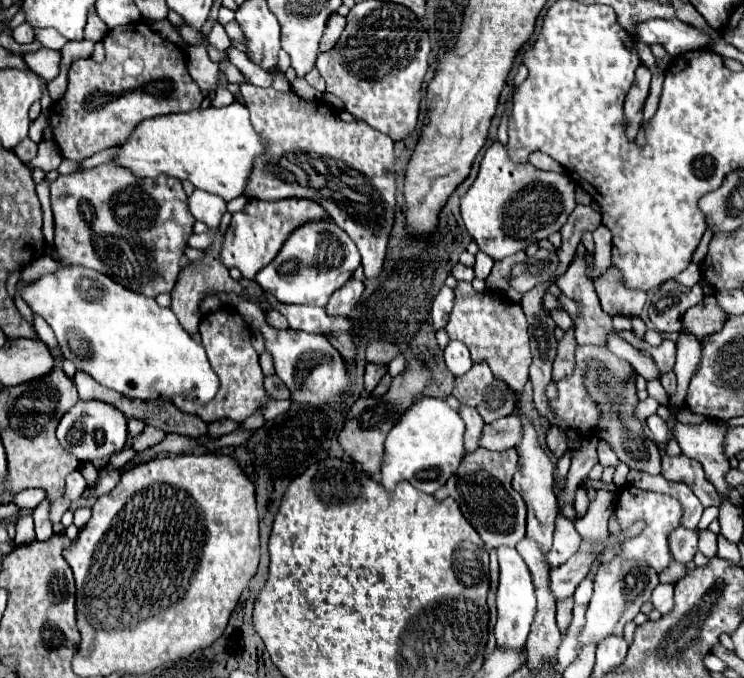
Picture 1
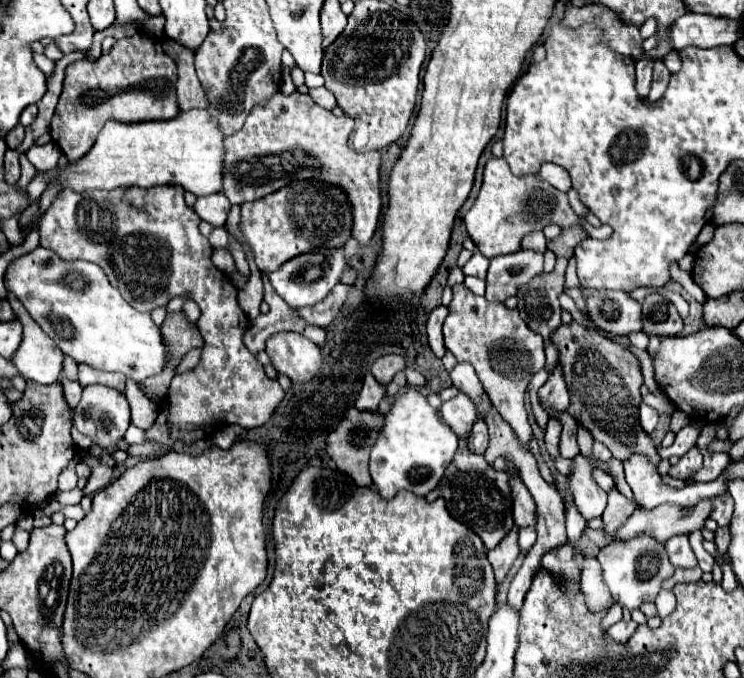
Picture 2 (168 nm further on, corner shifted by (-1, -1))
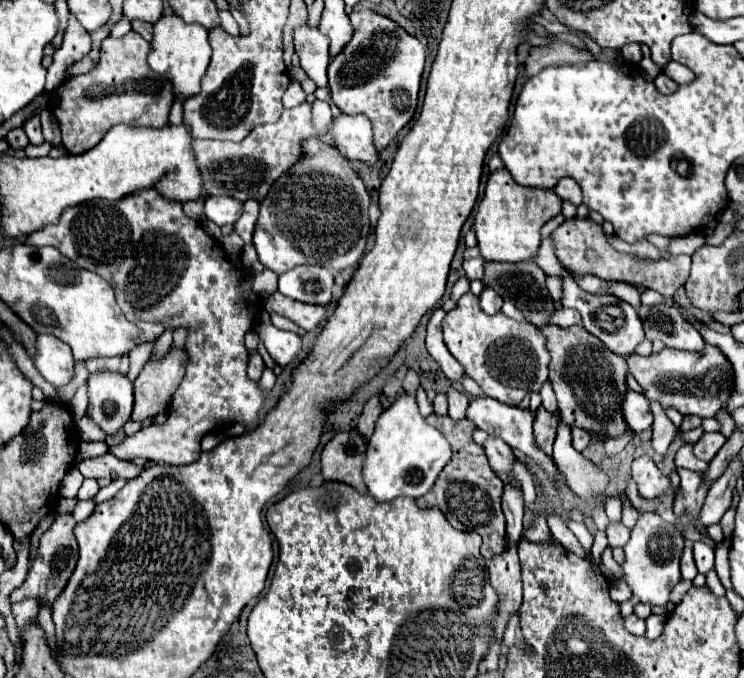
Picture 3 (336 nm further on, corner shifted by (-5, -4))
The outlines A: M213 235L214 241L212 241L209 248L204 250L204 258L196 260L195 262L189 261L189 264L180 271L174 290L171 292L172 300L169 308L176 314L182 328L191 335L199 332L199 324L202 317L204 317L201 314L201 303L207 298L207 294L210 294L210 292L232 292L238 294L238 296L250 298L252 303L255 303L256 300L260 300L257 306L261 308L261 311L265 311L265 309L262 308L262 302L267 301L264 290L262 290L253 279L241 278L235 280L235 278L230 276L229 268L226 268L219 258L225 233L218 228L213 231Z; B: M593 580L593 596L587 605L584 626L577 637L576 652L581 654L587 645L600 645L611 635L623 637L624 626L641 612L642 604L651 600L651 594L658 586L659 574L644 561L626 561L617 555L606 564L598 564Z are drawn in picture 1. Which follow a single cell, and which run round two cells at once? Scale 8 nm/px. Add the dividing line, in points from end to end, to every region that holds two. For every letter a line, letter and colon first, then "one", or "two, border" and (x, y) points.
A: one
B: one

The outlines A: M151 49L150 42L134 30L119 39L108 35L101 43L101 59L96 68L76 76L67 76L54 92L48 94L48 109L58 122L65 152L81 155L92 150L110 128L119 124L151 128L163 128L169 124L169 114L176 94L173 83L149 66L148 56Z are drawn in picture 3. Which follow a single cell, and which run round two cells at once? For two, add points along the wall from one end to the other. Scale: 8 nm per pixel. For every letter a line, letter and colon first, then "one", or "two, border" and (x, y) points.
A: one

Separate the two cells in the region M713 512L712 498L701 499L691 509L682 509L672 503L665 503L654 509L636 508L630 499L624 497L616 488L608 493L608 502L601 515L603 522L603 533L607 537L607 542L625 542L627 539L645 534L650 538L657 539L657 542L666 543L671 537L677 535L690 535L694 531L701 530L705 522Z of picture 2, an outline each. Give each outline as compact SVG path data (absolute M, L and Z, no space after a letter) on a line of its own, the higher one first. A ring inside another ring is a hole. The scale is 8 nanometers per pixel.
M616 488L608 493L608 502L601 515L603 522L603 533L606 537L614 536L618 528L622 527L622 524L629 520L629 516L636 510L636 506L619 493Z
M712 498L701 499L701 502L696 503L696 506L691 509L682 509L672 503L665 503L650 510L636 508L633 514L629 516L629 520L626 520L622 527L618 528L614 536L607 537L607 542L625 542L627 539L645 534L664 544L671 537L677 535L688 536L694 531L701 530L705 526L705 522L710 518L710 512L713 512Z

